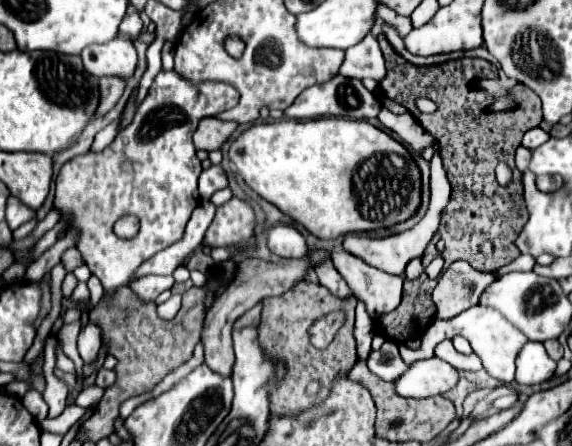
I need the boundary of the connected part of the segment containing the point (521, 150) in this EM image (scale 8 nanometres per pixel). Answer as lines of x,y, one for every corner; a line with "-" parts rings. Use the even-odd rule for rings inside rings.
525,146
517,148
517,156
515,156
515,164
521,172
525,172
529,168
529,160
531,160
531,150

